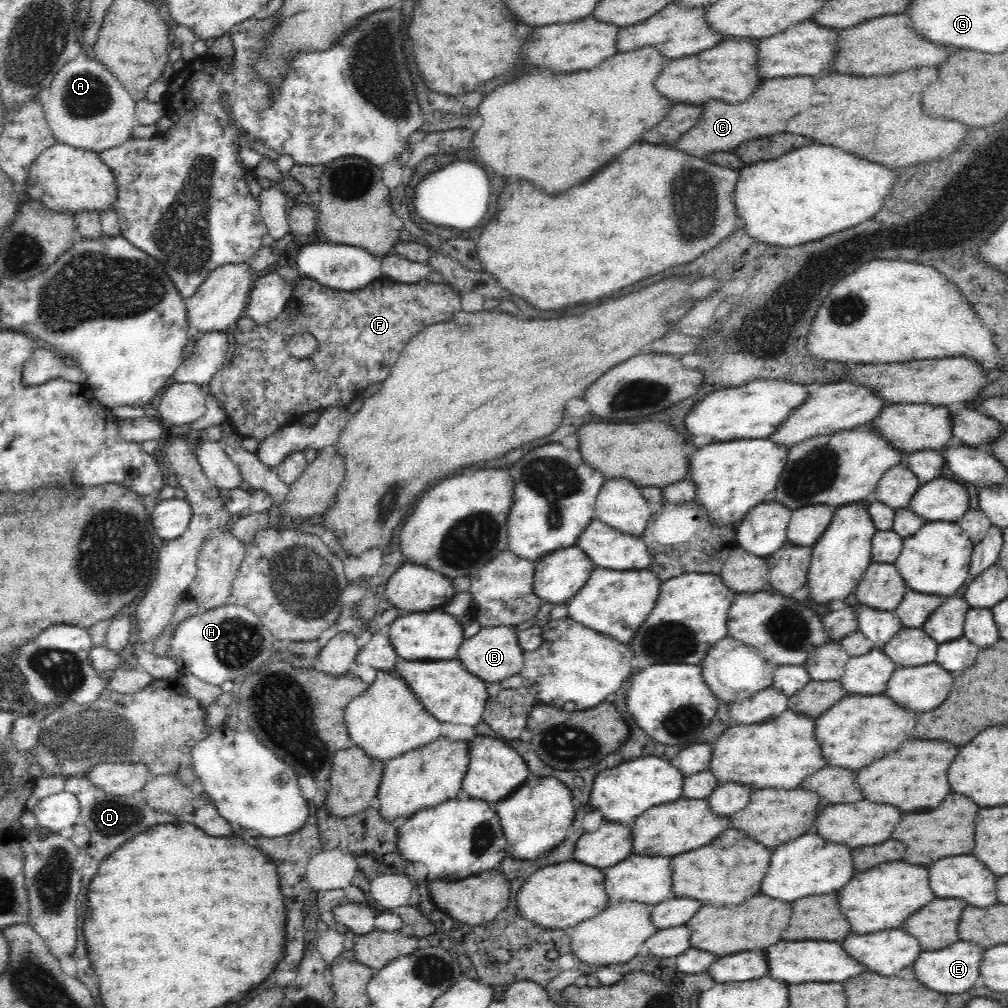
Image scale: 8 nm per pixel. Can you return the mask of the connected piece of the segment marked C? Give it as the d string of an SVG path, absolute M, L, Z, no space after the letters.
M808 76L786 77L786 80L764 80L758 90L742 104L724 104L724 102L708 102L702 108L702 118L694 128L690 128L680 140L676 140L676 148L692 154L696 158L705 158L710 152L732 152L744 140L770 136L786 130L786 122L808 106L820 106L826 102L826 96L818 94L814 88L814 80Z

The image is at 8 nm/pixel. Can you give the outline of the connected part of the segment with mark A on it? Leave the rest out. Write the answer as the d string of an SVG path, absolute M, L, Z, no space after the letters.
M80 52L60 68L49 87L45 88L38 97L47 125L58 143L99 153L125 144L132 137L132 128L137 122L135 101L128 93L128 89L111 72L108 72L100 61L90 59L85 53Z

